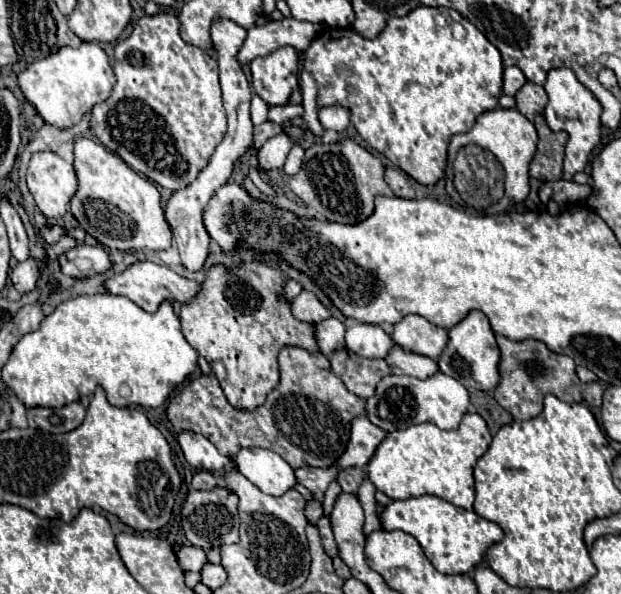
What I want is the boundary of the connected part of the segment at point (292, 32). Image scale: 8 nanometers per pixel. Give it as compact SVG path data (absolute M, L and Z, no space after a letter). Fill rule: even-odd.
M294 17L268 21L262 27L248 29L244 45L236 53L236 61L244 67L284 45L292 45L296 51L304 51L320 35L320 31L322 27L318 23L296 21Z

